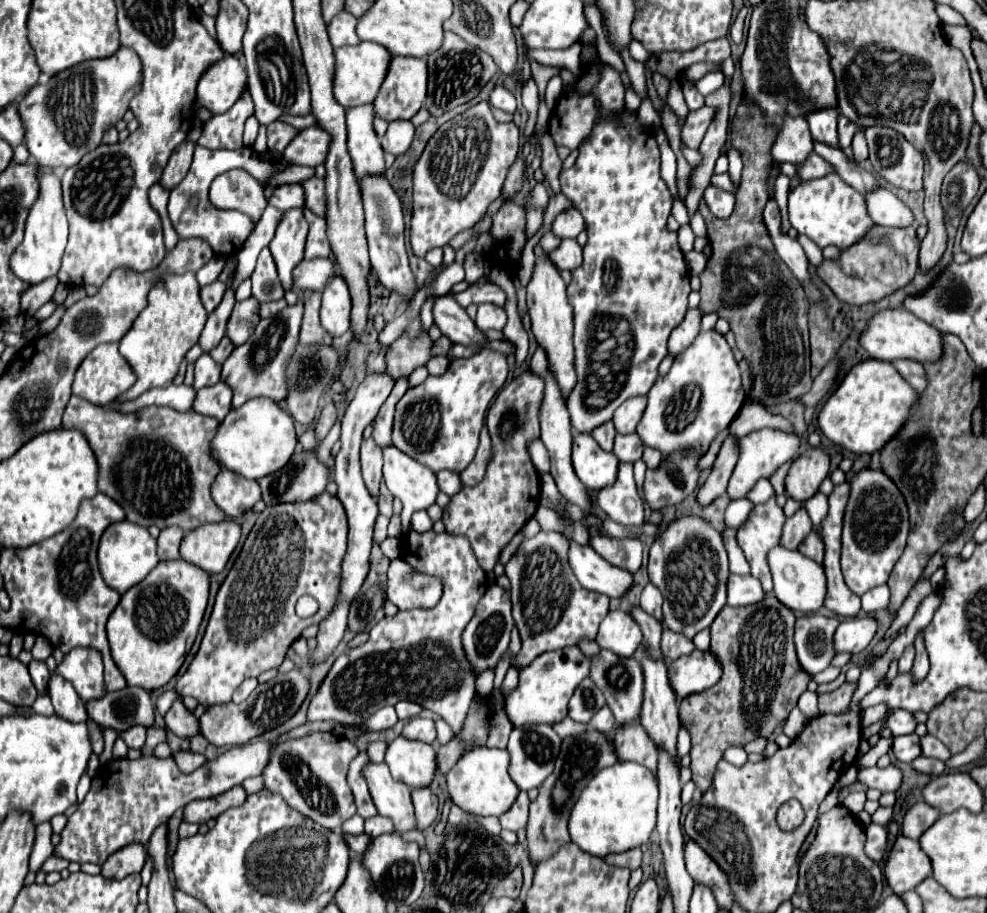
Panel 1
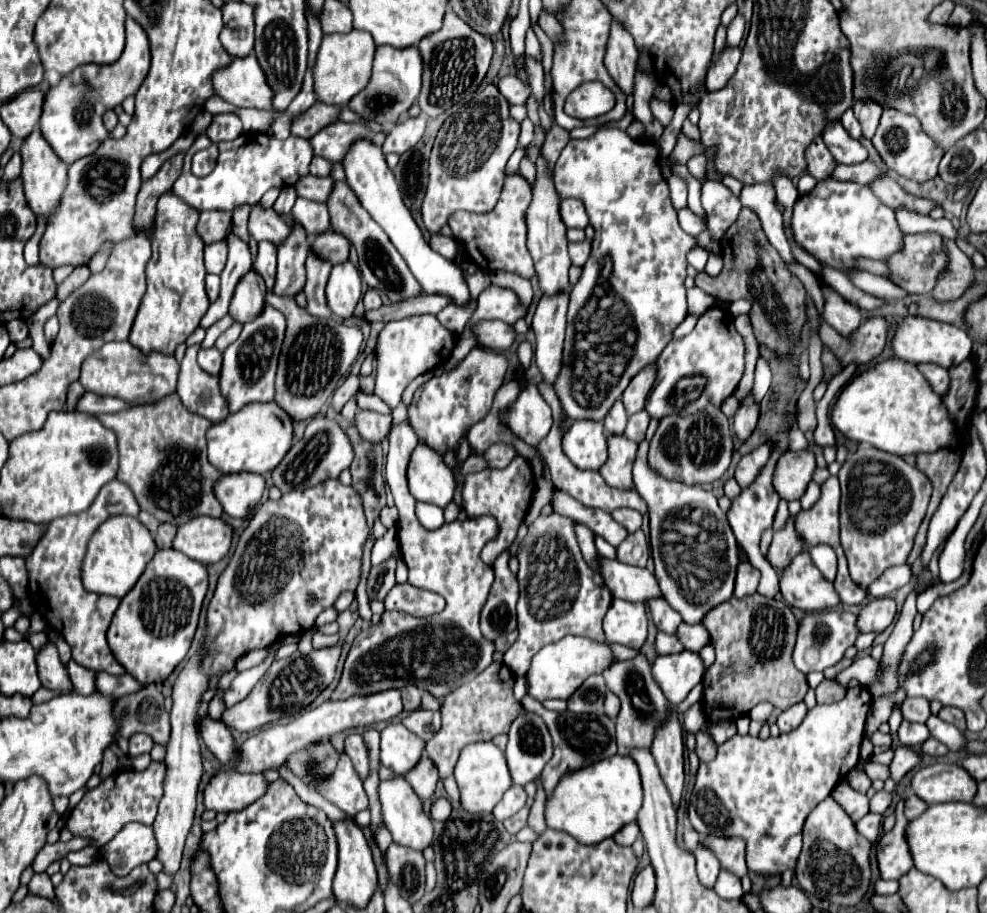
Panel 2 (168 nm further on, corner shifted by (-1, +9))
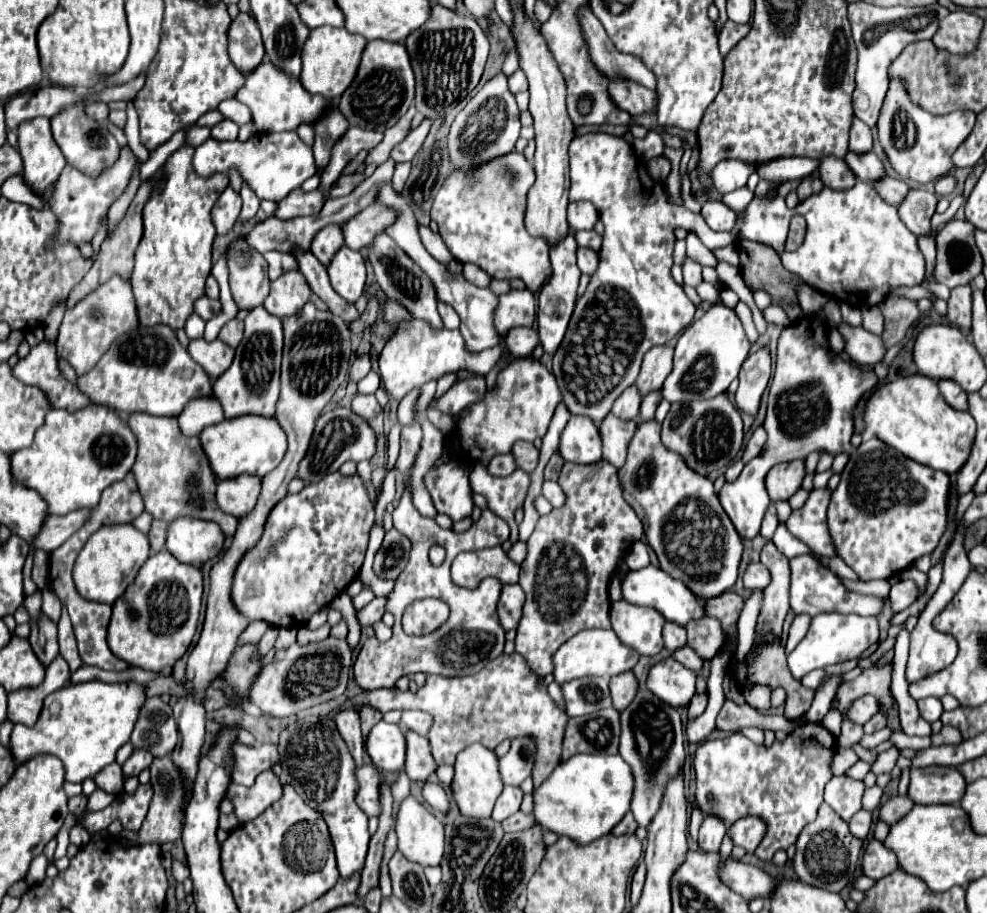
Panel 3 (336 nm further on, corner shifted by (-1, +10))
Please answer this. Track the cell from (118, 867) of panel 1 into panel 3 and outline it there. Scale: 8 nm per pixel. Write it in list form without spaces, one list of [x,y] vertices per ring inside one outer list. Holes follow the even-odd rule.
[[[155,757],[151,763],[151,785],[153,785],[153,799],[151,799],[151,807],[149,813],[141,825],[139,831],[121,831],[119,837],[125,845],[137,845],[137,847],[145,847],[145,845],[165,845],[165,843],[173,843],[181,837],[181,811],[183,811],[183,783],[179,779],[177,769],[171,763],[171,757]]]

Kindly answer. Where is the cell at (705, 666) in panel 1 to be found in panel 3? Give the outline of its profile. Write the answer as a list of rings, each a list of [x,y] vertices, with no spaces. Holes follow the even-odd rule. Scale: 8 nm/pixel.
[[[667,657],[651,667],[647,687],[667,705],[683,707],[689,705],[691,697],[695,695],[695,681],[697,681],[695,671],[685,669],[681,663]]]

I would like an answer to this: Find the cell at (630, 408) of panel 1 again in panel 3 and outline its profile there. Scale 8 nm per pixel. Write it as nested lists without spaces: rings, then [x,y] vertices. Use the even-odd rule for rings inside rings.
[[[671,345],[649,349],[649,353],[645,353],[639,377],[635,381],[639,395],[645,397],[647,393],[661,389],[665,377],[671,373],[671,367],[673,367],[673,347]]]

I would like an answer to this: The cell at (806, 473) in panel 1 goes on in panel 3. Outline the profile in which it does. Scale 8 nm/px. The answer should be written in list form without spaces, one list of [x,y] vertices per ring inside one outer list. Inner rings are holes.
[[[803,459],[775,465],[767,473],[767,479],[765,479],[771,501],[789,499],[793,493],[797,493],[801,489],[803,477],[805,477],[805,461]]]

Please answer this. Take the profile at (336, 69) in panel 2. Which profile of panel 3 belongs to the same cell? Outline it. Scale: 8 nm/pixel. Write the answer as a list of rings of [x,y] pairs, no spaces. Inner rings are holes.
[[[317,27],[311,31],[309,41],[305,43],[303,49],[303,71],[301,71],[301,85],[309,93],[323,95],[327,101],[335,101],[341,97],[341,93],[351,85],[351,81],[357,75],[361,55],[365,49],[367,41],[365,37],[357,37],[349,33],[347,29],[337,29],[337,27]]]

